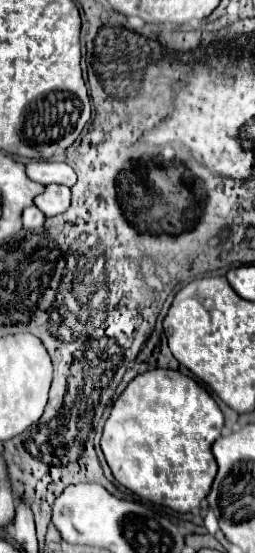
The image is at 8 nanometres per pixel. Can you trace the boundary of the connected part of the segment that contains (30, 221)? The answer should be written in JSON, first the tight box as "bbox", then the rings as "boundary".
{"bbox":[22,205,46,229],"boundary":[[[34,205],[26,207],[24,213],[22,213],[22,225],[24,225],[24,229],[36,229],[36,227],[40,227],[44,223],[44,219],[46,219],[44,213],[40,209],[36,209]]]}

